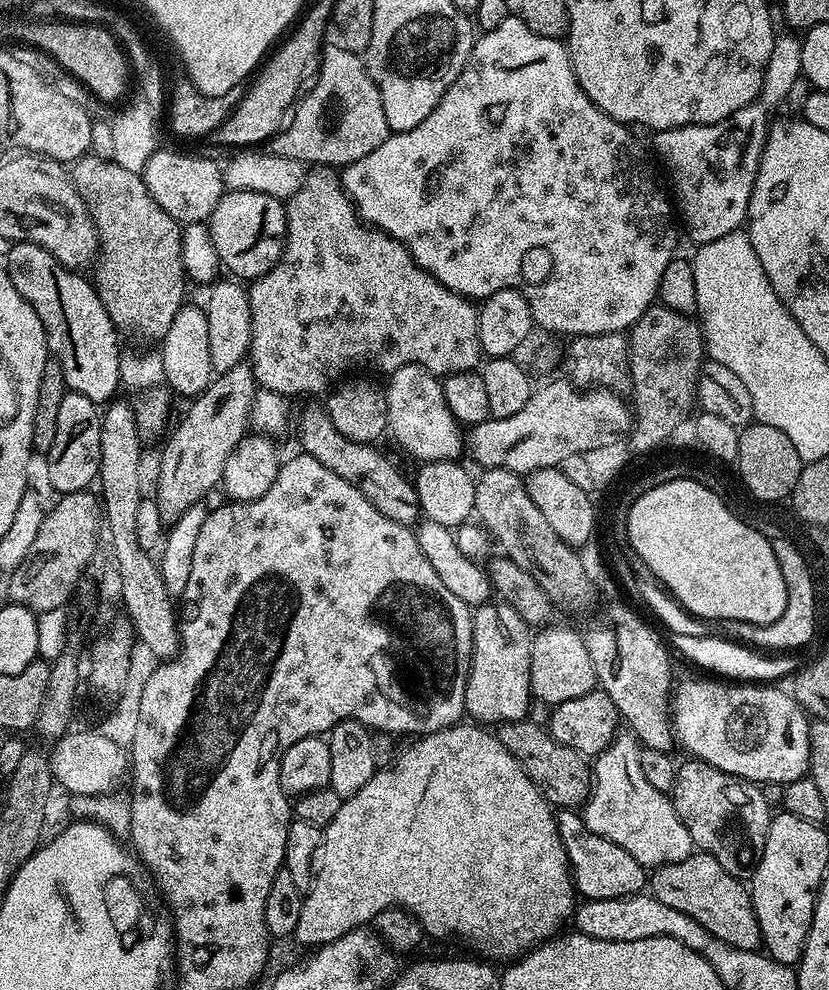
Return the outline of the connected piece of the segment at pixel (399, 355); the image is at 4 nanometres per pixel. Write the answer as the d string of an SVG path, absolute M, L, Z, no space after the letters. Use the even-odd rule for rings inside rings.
M309 171L302 187L294 195L288 197L286 201L288 233L284 239L284 252L271 270L247 285L248 301L250 302L250 344L247 359L251 363L252 373L257 385L263 391L276 392L282 397L293 398L292 396L312 396L315 392L327 393L337 381L349 374L374 374L370 372L391 374L407 364L422 366L427 372L435 374L437 378L458 374L459 372L473 371L482 360L480 339L478 338L480 313L477 305L468 297L460 296L454 290L442 286L442 282L438 282L430 273L422 270L422 266L418 266L412 255L408 253L407 246L400 243L399 240L387 236L378 228L365 224L360 219L356 207L352 205L352 199L344 191L341 177L337 173L335 176L332 172L335 171Z

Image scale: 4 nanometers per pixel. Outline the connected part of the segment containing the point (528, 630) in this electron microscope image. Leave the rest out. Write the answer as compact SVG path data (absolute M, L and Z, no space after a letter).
M489 602L479 605L473 611L472 664L468 668L468 681L464 695L464 711L473 721L483 722L488 726L499 726L509 720L522 720L527 717L528 705L534 699L530 690L529 674L533 635L533 629L509 604Z

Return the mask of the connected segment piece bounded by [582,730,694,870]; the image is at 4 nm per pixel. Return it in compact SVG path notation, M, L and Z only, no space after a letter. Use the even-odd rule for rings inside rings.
M621 731L605 752L595 757L591 765L592 791L582 805L584 825L591 832L622 846L630 858L655 870L663 864L682 862L693 855L694 845L690 830L682 826L682 818L674 810L671 799L665 793L654 790L642 774L640 749L642 745L631 731Z

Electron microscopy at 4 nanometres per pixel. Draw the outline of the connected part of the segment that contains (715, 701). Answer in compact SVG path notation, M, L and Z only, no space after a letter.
M706 678L710 680L684 680L675 685L674 688L674 740L677 745L681 744L682 747L688 751L687 755L689 757L695 758L697 760L701 760L702 762L706 762L710 766L714 766L718 770L722 770L726 774L730 774L731 776L740 776L744 780L751 780L753 784L759 786L762 784L789 784L790 782L794 782L798 778L802 778L809 771L808 763L810 762L810 717L807 712L801 708L800 704L790 695L787 691L784 692L780 688L780 686L761 686L759 683L739 683L739 682L721 682L716 678Z

